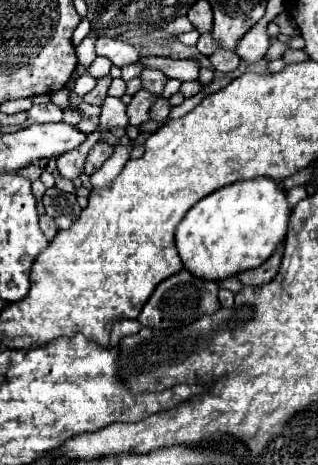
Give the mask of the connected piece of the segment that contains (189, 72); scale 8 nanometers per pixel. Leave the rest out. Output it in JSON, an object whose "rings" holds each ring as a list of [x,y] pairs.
{"rings":[[[148,57],[142,59],[146,69],[160,69],[162,73],[166,73],[170,79],[178,79],[178,81],[196,81],[198,79],[198,71],[200,71],[200,63],[186,59],[186,61],[172,61],[172,59],[164,59],[164,57]]]}

